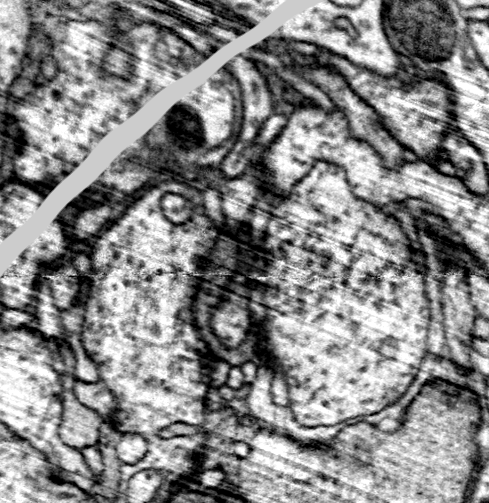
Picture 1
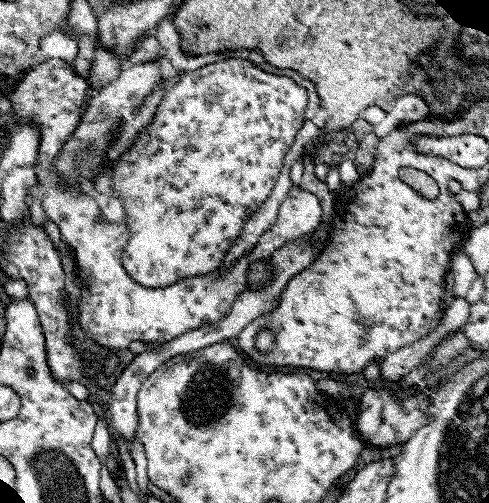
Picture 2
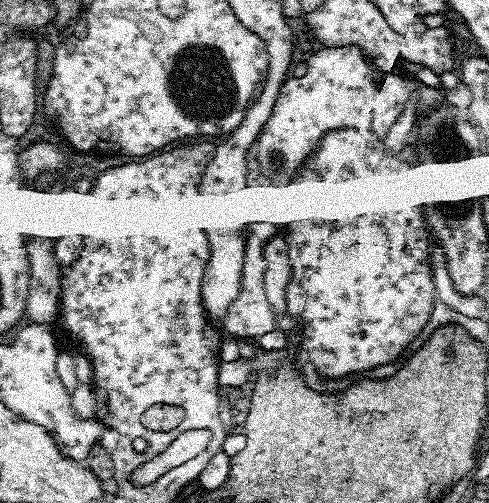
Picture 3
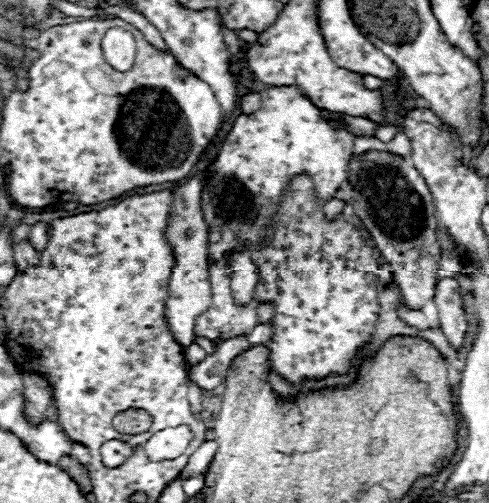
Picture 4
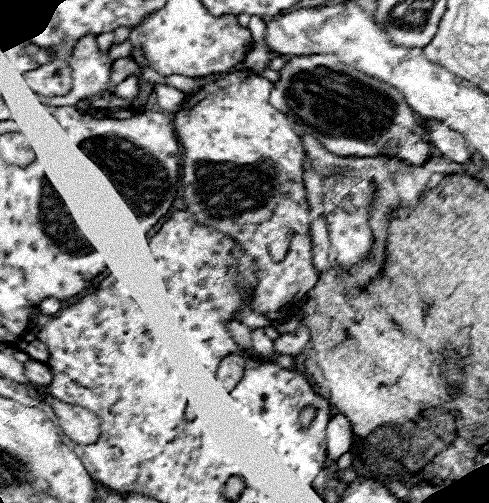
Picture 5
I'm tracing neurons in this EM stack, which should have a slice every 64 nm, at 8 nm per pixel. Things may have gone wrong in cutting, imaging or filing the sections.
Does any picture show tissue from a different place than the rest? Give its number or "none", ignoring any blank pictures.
none

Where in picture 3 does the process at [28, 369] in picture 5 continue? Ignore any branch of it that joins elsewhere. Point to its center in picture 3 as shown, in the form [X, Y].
[70, 245]

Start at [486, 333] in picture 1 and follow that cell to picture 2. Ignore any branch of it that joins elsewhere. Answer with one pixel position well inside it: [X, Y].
[148, 50]

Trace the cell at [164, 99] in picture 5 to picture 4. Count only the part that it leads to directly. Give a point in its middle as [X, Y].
[249, 104]

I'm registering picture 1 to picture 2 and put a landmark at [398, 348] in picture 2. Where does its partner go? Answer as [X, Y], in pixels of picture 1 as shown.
[74, 287]

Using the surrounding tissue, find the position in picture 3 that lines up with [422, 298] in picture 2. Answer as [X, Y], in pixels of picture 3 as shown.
[103, 321]

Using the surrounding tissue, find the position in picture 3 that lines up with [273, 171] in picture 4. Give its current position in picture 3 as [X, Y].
[319, 133]

